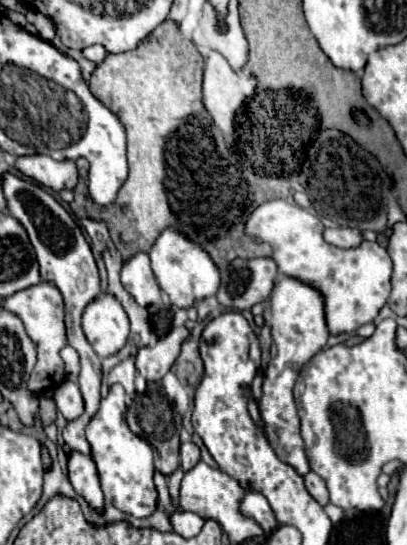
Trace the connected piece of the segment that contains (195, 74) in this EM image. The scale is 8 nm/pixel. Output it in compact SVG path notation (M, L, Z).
M167 19L157 29L153 29L135 49L107 55L91 75L91 93L125 125L129 177L111 205L85 209L85 159L79 159L79 183L73 189L75 199L71 207L77 217L83 217L85 213L89 219L107 223L111 239L123 259L129 259L129 255L135 255L137 251L149 251L159 233L169 225L197 239L197 243L209 251L219 269L225 269L235 257L271 255L271 247L267 243L245 233L245 223L261 203L279 197L279 177L259 177L257 173L247 175L249 167L245 167L241 161L229 161L231 151L221 137L215 137L211 115L203 105L203 69L205 59L193 41L181 33L175 21Z

